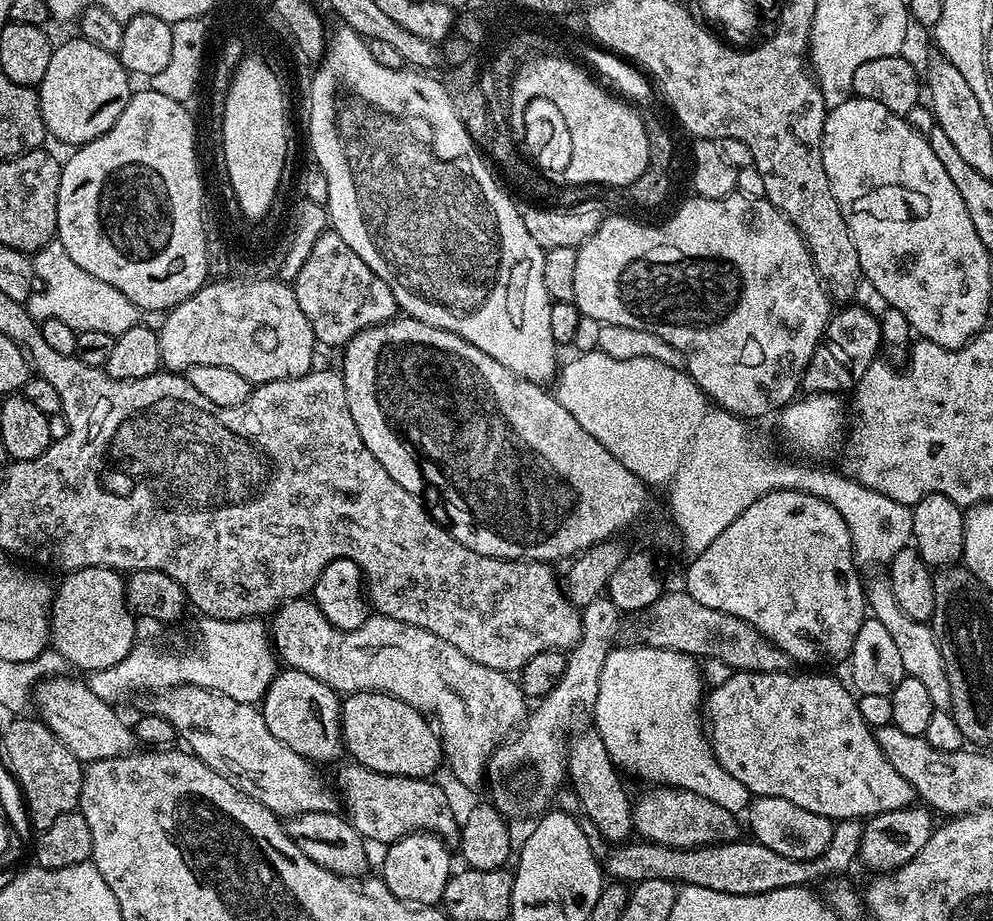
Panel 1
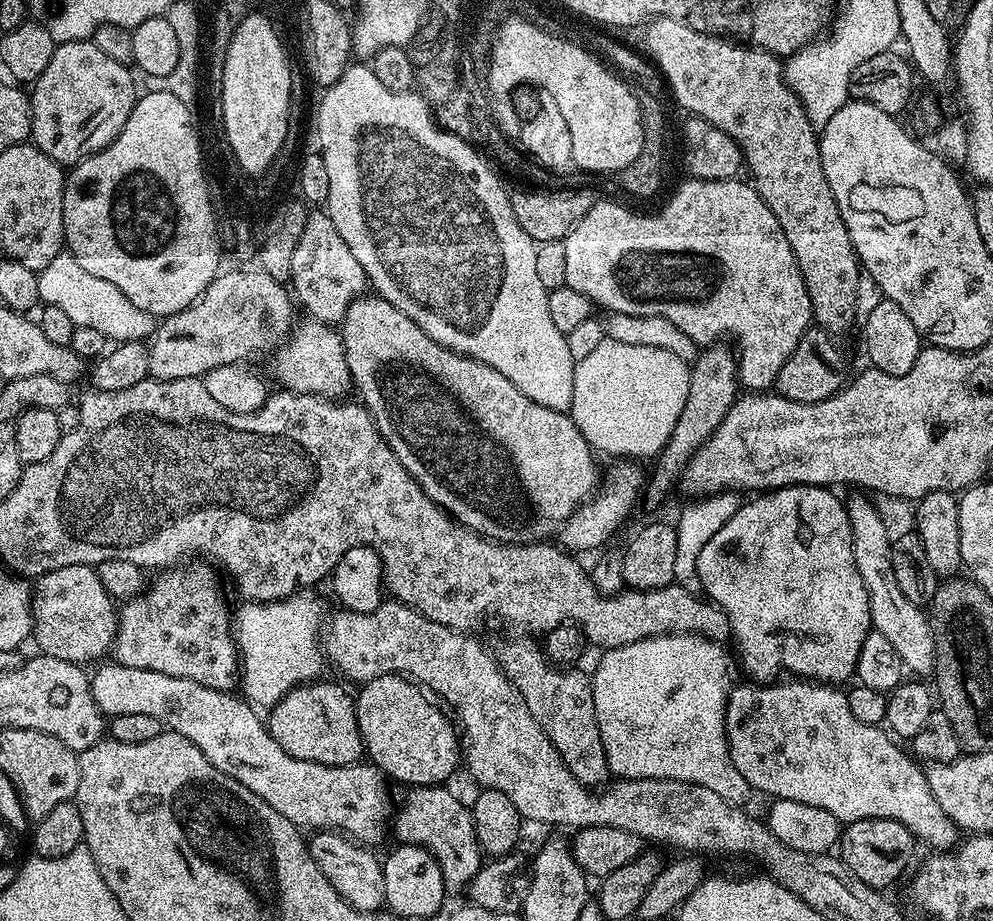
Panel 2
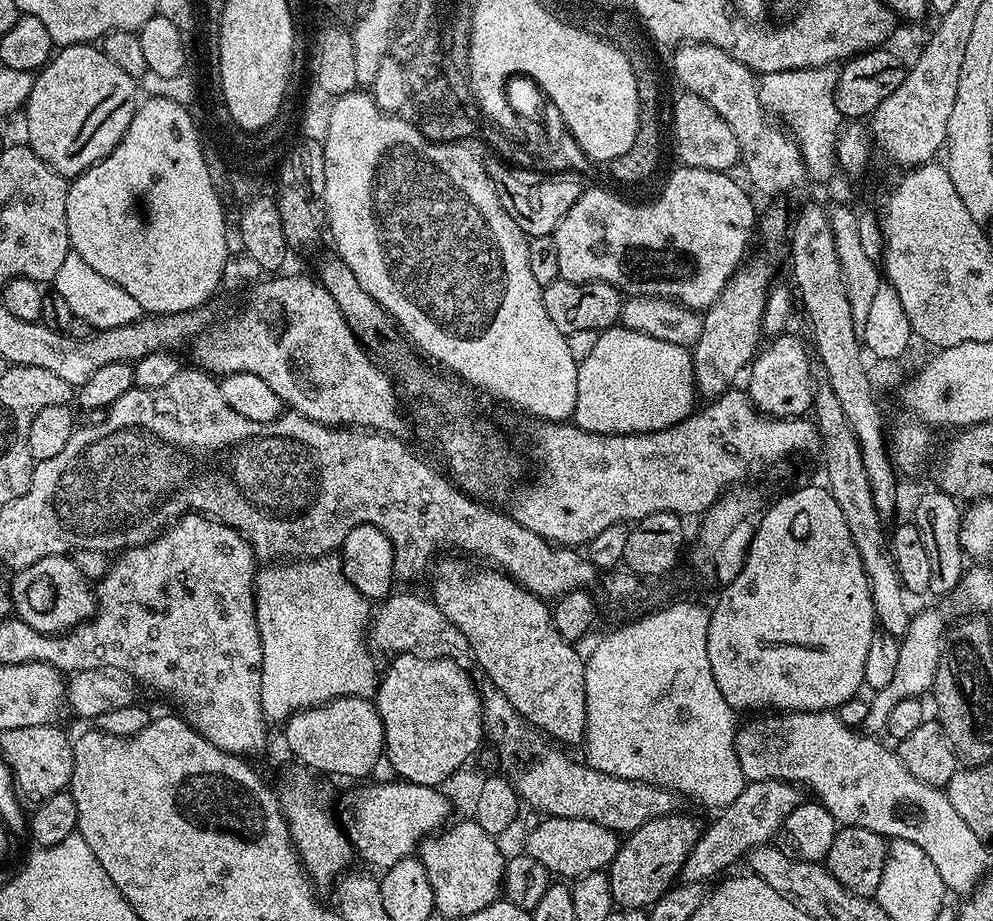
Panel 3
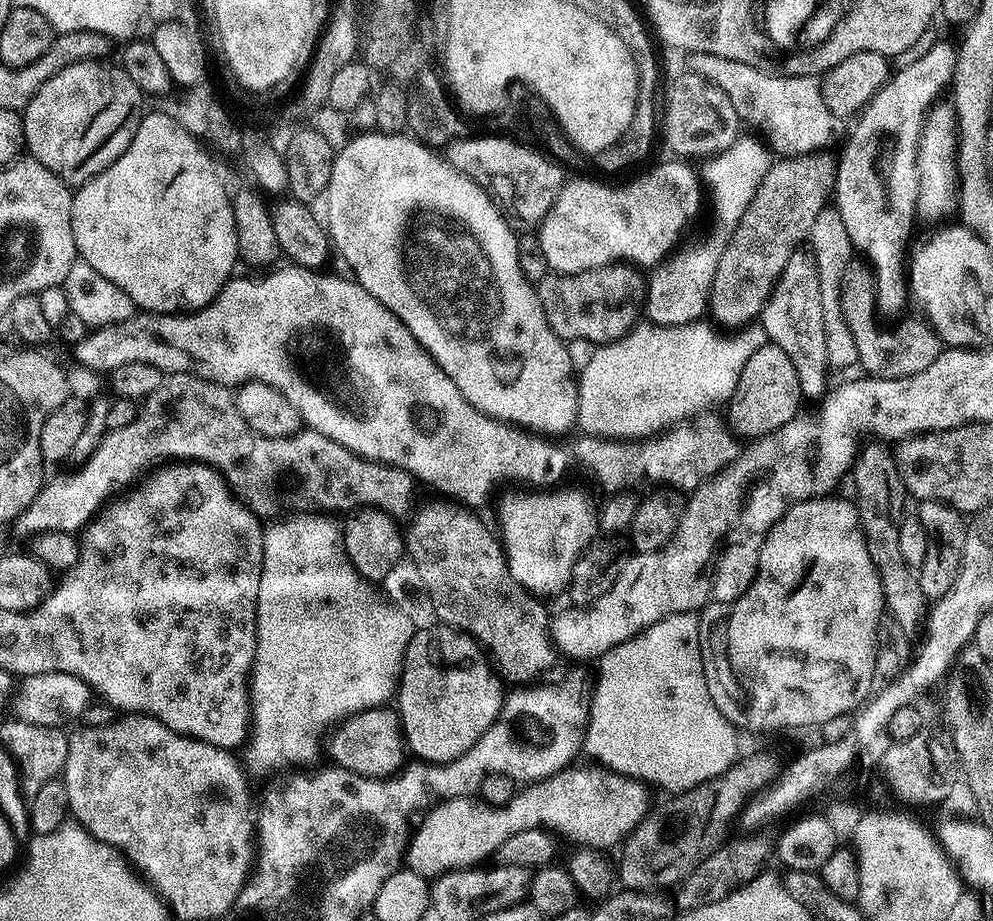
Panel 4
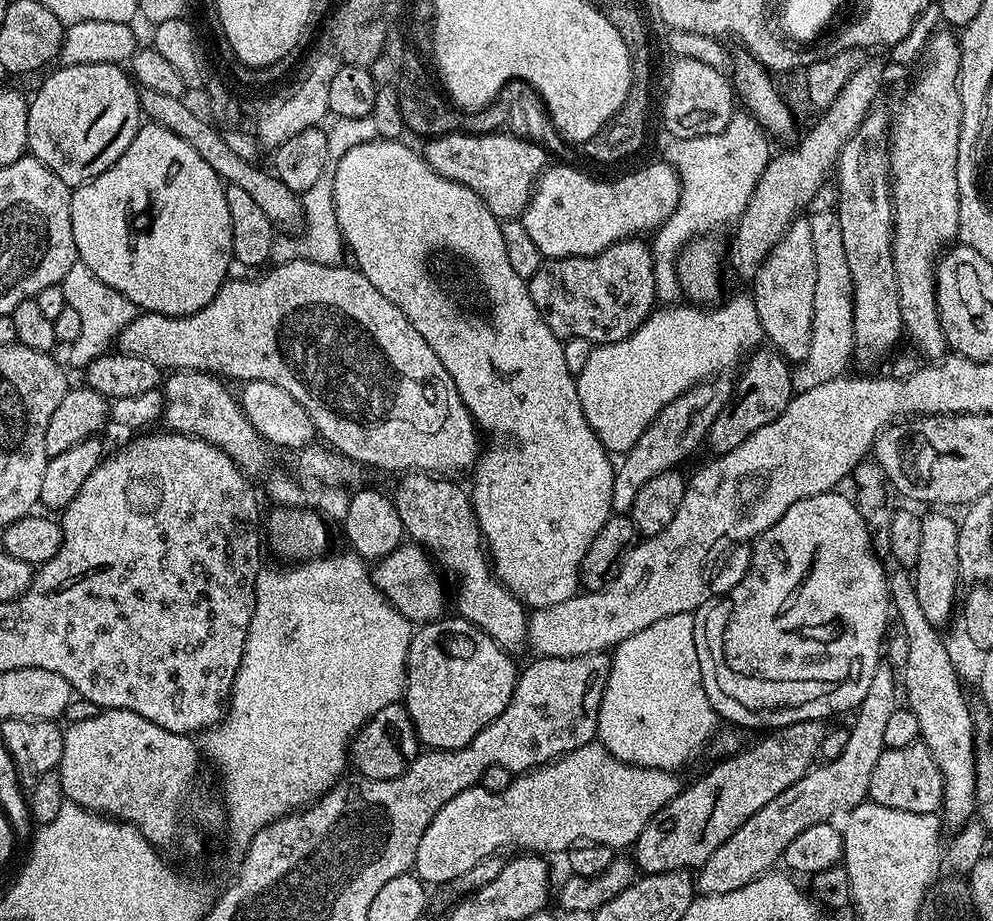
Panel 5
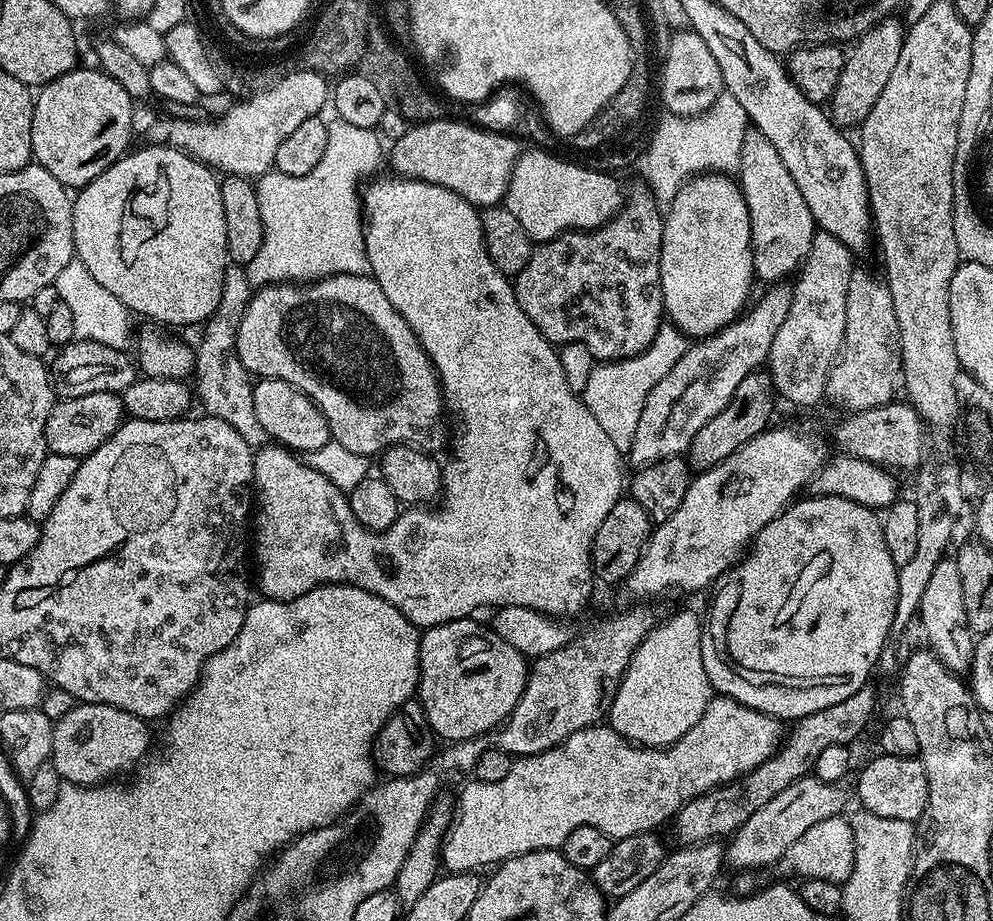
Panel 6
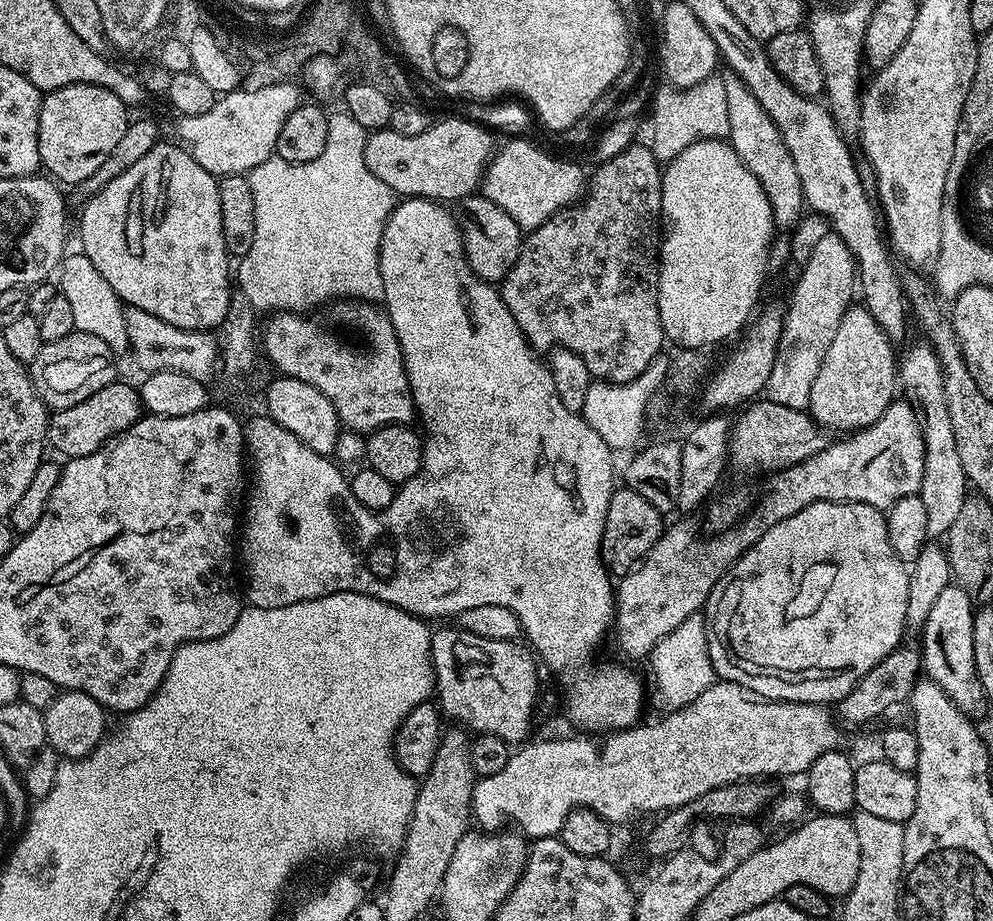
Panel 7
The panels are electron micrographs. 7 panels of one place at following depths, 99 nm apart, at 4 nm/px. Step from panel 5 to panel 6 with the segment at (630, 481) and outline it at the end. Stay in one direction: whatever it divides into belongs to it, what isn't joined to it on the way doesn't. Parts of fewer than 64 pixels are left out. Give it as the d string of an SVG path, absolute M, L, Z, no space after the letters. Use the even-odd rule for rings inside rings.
M788 282L781 283L779 286L772 286L768 293L757 302L753 303L751 308L739 318L732 321L728 327L721 330L721 332L715 332L712 336L705 336L699 339L696 343L693 343L687 350L686 354L682 354L682 358L678 358L678 362L674 362L674 366L670 368L670 374L666 374L666 378L662 378L662 382L658 382L658 386L654 386L654 390L650 390L650 394L646 398L646 406L642 406L642 418L638 418L638 430L634 430L634 442L632 448L626 453L626 460L633 464L633 469L639 470L644 467L645 464L653 464L659 460L665 460L666 458L674 458L675 456L683 457L687 453L690 442L694 442L694 434L698 434L698 430L702 430L702 426L706 426L706 422L710 422L710 418L714 418L714 414L722 414L722 410L726 410L726 406L730 401L734 399L734 390L738 390L738 385L742 383L742 378L746 378L752 372L757 371L767 361L770 354L770 346L773 345L774 334L777 333L782 327L782 322L786 321L786 316L790 312L790 304L793 292L793 285Z

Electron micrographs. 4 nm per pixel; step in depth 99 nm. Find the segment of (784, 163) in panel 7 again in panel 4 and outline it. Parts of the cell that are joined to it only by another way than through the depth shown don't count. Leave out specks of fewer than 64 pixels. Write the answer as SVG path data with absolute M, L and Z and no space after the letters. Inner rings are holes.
M798 250L790 262L786 262L786 270L782 270L776 280L774 290L758 320L765 337L777 344L794 365L801 397L805 401L819 401L829 387L830 367L826 352L826 332L823 330L822 290L819 289L819 272L811 251Z

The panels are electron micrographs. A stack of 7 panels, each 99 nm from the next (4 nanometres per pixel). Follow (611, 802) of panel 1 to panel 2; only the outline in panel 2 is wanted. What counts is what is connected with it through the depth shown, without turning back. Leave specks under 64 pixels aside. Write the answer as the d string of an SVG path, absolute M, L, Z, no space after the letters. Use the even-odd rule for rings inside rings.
M520 639L524 640L508 640L500 649L495 649L496 663L500 665L500 669L504 671L509 682L516 687L518 694L522 694L522 702L526 702L526 710L530 710L534 722L538 722L538 726L542 726L546 738L550 738L550 742L554 742L554 750L558 750L562 762L566 762L570 774L574 774L574 778L578 778L578 782L582 782L593 790L607 785L610 773L606 762L606 750L602 746L602 734L598 730L596 721L589 673L587 671L579 672L579 667L576 666L555 667L549 663L543 647L532 641L535 639Z

